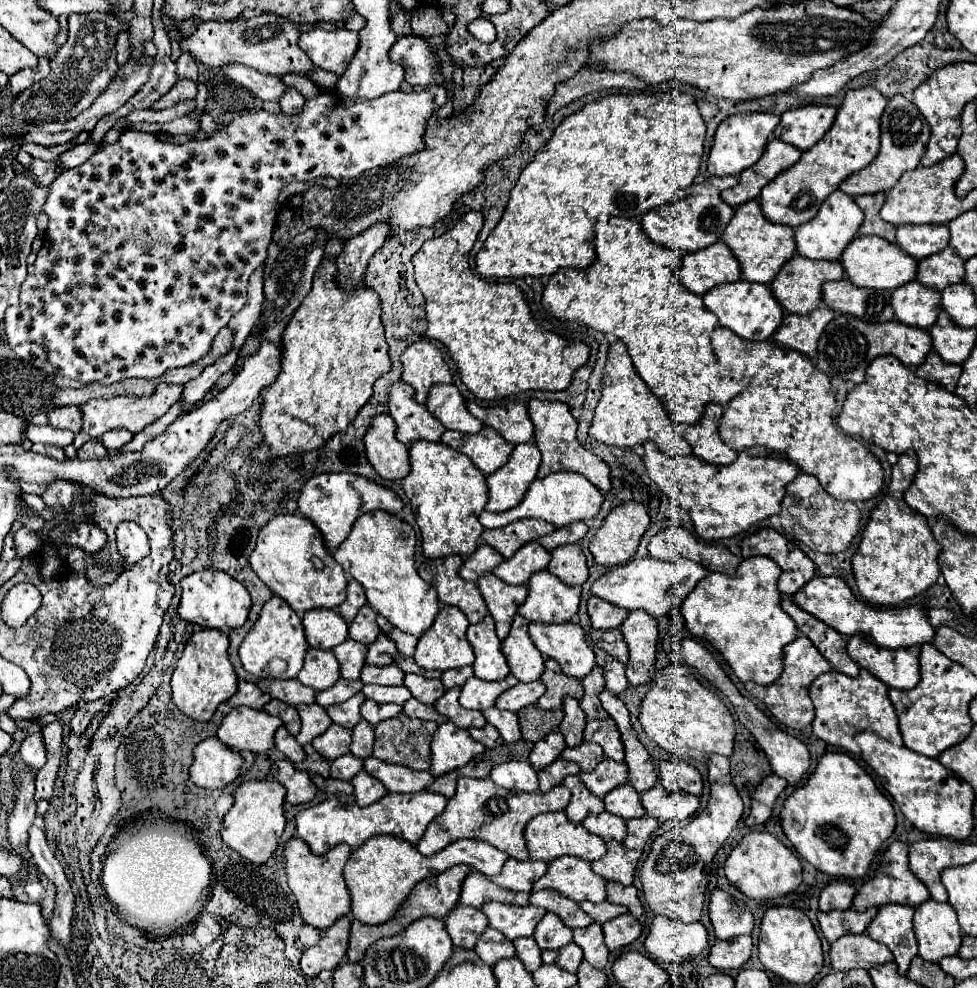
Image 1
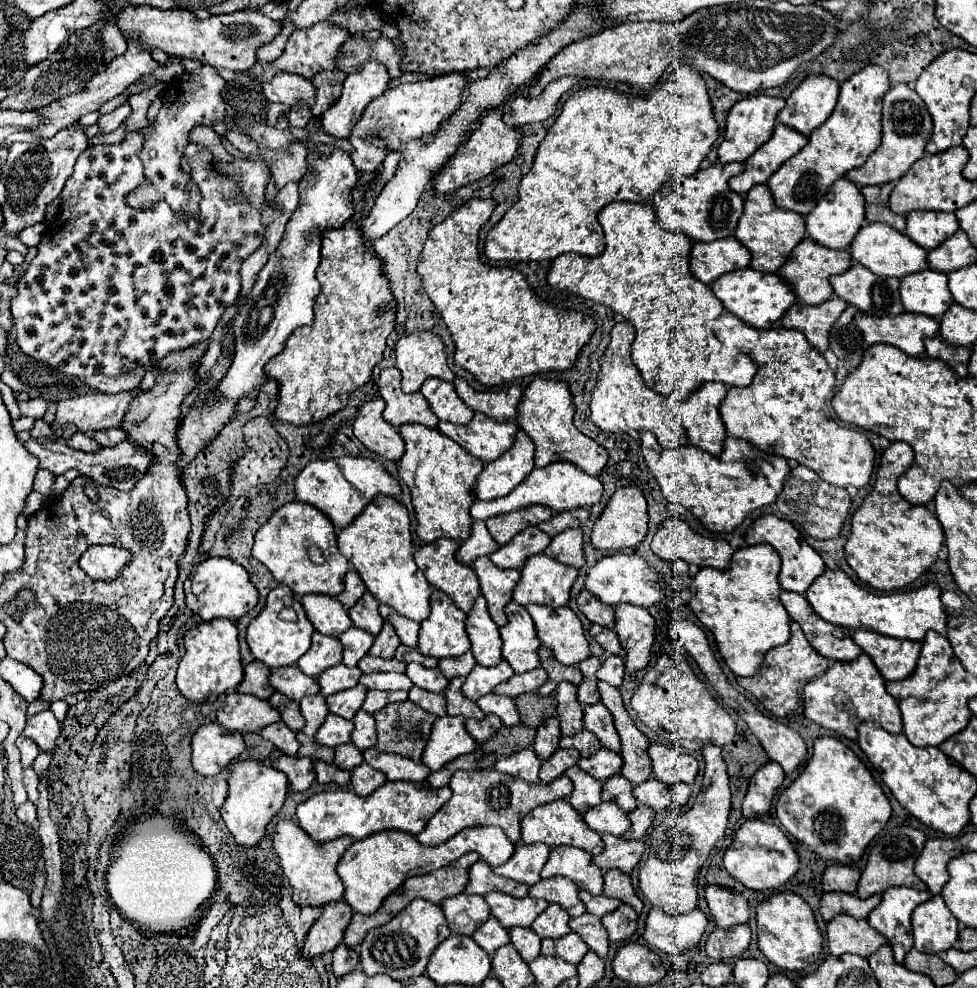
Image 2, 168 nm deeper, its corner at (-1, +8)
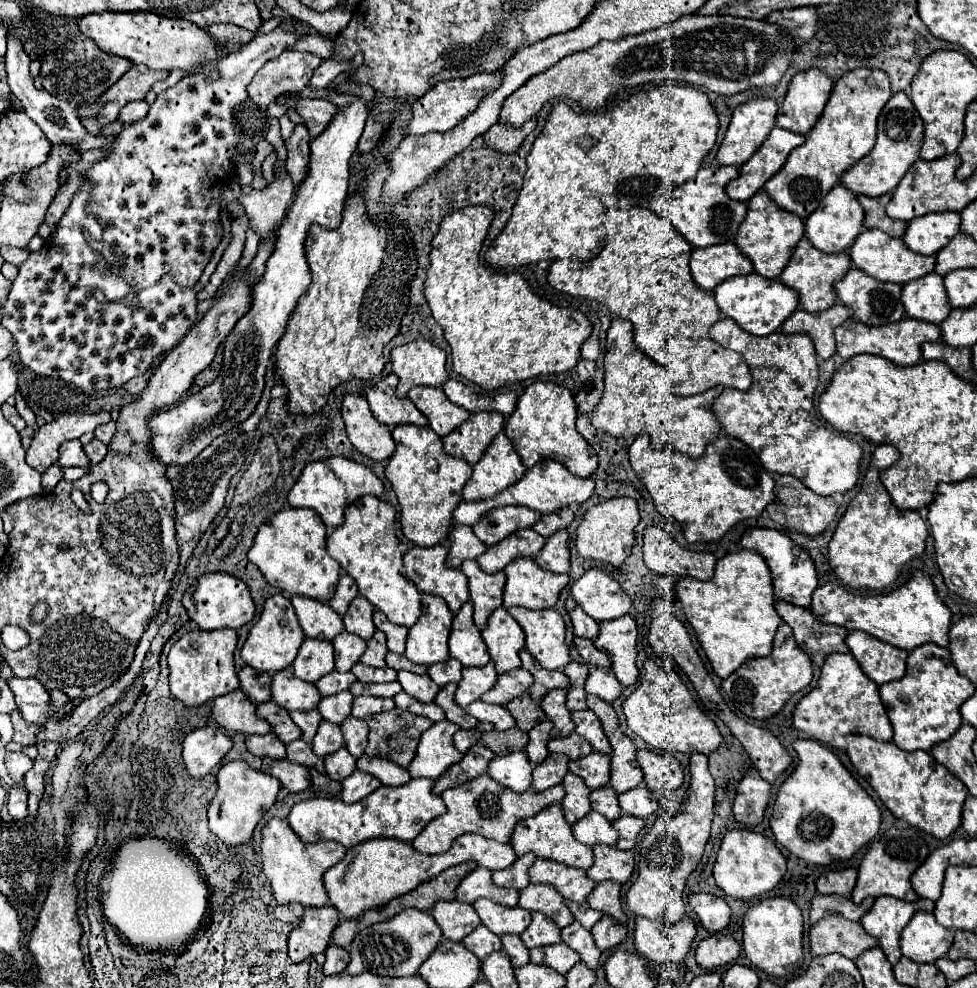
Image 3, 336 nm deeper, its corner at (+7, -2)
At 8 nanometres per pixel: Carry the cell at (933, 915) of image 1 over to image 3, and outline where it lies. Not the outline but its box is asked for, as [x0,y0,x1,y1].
[900,912,952,962]

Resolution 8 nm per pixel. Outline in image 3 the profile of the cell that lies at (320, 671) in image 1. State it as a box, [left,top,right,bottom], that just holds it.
[292,638,334,682]

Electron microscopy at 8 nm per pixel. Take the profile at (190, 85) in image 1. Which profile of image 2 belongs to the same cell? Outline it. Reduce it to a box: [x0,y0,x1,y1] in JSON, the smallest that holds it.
[89,124,126,146]

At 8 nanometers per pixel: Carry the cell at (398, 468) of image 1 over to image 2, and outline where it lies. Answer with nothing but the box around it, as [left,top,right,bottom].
[354,398,404,462]

